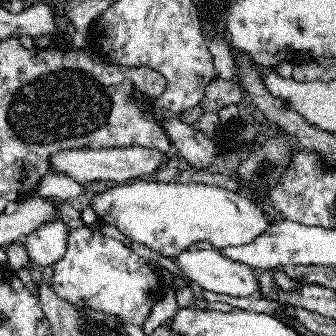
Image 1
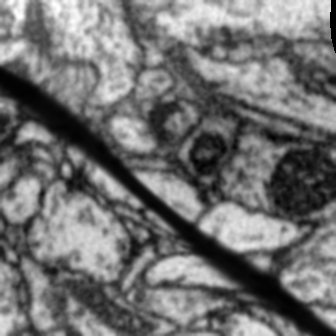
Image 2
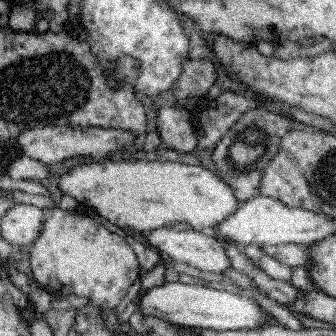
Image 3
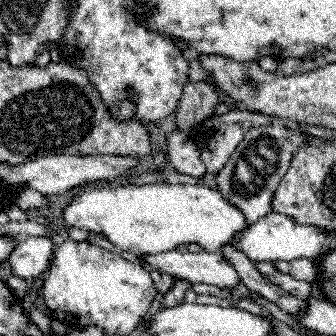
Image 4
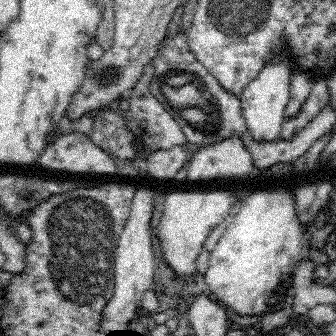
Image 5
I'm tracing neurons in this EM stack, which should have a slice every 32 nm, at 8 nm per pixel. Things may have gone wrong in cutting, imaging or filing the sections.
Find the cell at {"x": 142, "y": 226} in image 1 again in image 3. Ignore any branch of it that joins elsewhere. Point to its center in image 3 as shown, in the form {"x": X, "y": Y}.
{"x": 136, "y": 196}

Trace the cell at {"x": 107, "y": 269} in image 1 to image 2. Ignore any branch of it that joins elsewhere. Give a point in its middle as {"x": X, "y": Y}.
{"x": 73, "y": 230}

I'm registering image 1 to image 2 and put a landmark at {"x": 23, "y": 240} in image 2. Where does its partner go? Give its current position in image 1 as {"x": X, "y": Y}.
{"x": 46, "y": 279}

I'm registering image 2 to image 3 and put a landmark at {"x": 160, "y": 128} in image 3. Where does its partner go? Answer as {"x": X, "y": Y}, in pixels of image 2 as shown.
{"x": 116, "y": 139}

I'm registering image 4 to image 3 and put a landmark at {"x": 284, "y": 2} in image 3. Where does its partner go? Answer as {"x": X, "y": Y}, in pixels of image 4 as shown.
{"x": 282, "y": 18}

